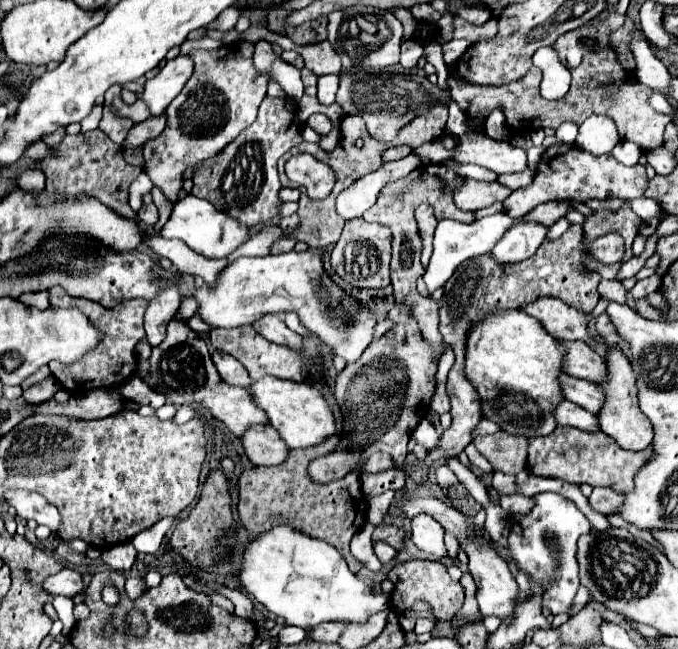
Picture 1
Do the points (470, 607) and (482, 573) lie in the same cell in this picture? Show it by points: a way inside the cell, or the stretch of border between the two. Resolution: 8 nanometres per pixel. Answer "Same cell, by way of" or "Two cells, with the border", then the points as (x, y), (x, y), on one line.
Two cells, with the border (466, 568), (475, 580), (477, 588), (476, 598), (479, 609), (484, 616)

